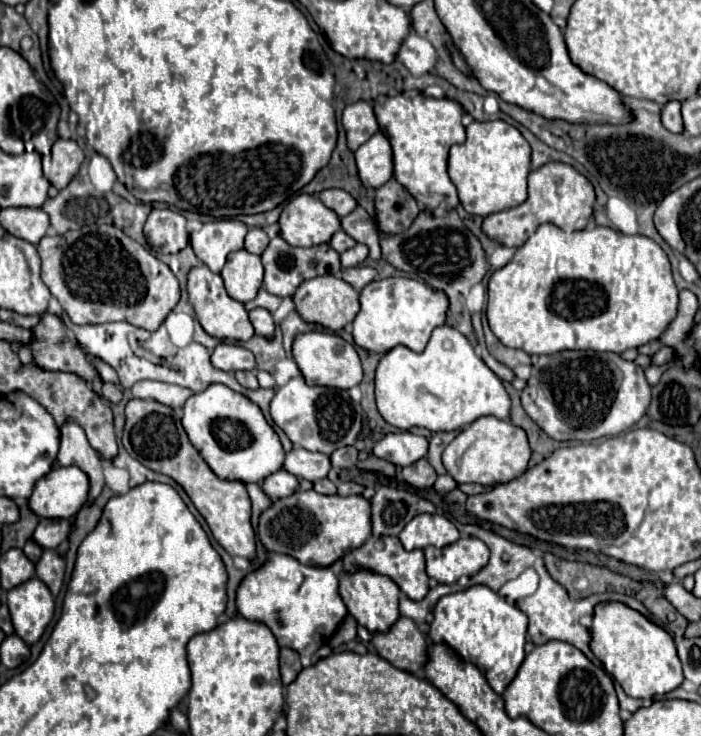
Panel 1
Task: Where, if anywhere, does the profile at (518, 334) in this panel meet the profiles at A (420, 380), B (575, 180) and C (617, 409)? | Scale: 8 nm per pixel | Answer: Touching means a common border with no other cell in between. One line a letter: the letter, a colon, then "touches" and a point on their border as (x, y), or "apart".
A: apart
B: touches (554, 225)
C: touches (580, 350)

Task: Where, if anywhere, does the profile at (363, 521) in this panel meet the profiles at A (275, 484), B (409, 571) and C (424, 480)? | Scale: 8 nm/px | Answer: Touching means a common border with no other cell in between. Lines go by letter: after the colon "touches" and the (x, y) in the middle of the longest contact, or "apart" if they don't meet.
A: touches (286, 496)
B: touches (355, 549)
C: apart

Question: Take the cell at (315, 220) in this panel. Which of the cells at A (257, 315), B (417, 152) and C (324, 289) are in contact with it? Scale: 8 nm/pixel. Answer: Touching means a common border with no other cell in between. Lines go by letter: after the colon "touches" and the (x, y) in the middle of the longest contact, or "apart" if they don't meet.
A: apart
B: apart
C: apart

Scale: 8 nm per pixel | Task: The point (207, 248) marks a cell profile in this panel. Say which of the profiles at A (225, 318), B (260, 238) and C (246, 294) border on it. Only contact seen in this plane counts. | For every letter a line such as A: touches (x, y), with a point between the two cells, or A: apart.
A: touches (208, 268)
B: touches (244, 238)
C: touches (226, 258)

